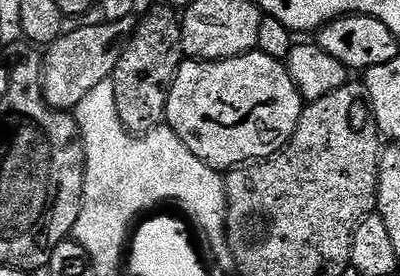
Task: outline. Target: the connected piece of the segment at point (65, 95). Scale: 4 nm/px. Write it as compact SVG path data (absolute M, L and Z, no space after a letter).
M133 18L121 19L119 23L107 23L98 21L95 27L78 27L75 31L67 30L61 34L54 43L45 48L46 53L40 63L42 73L42 96L46 98L46 104L55 107L57 111L73 112L96 89L96 85L107 82L113 76L116 65L122 56L122 50L126 47L126 40L134 33L136 23Z

